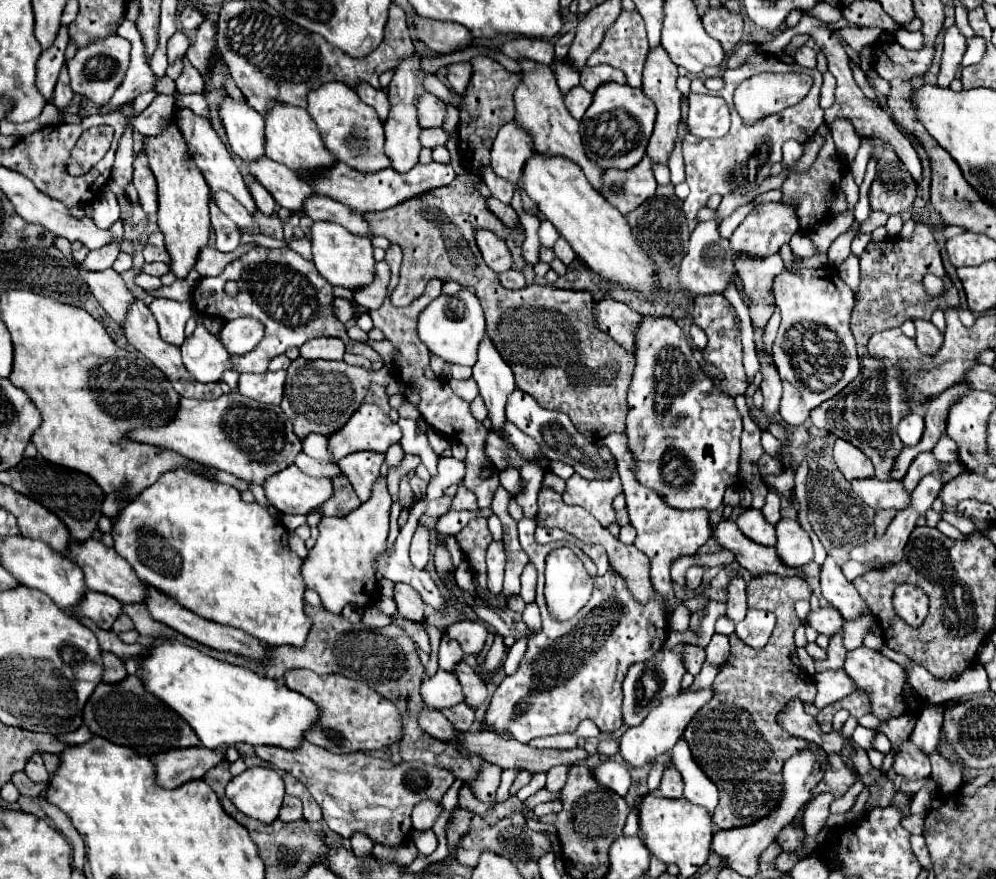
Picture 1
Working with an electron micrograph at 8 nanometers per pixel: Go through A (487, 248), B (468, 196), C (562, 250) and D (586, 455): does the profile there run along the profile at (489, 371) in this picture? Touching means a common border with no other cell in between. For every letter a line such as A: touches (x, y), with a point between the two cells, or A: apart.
A: apart
B: touches (503, 359)
C: apart
D: touches (506, 403)

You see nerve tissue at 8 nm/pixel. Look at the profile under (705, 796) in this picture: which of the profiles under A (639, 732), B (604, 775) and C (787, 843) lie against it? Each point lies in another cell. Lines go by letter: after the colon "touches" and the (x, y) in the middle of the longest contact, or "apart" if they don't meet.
A: touches (676, 743)
B: apart
C: apart

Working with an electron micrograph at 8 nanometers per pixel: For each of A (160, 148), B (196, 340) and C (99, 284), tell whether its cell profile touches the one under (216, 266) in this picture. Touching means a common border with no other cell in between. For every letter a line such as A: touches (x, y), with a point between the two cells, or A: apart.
A: touches (198, 254)
B: apart
C: apart

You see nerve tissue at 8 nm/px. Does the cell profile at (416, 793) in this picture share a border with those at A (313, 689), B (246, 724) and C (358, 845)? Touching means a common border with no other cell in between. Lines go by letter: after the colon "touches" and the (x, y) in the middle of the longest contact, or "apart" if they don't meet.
A: touches (335, 752)
B: touches (280, 747)
C: touches (364, 834)

